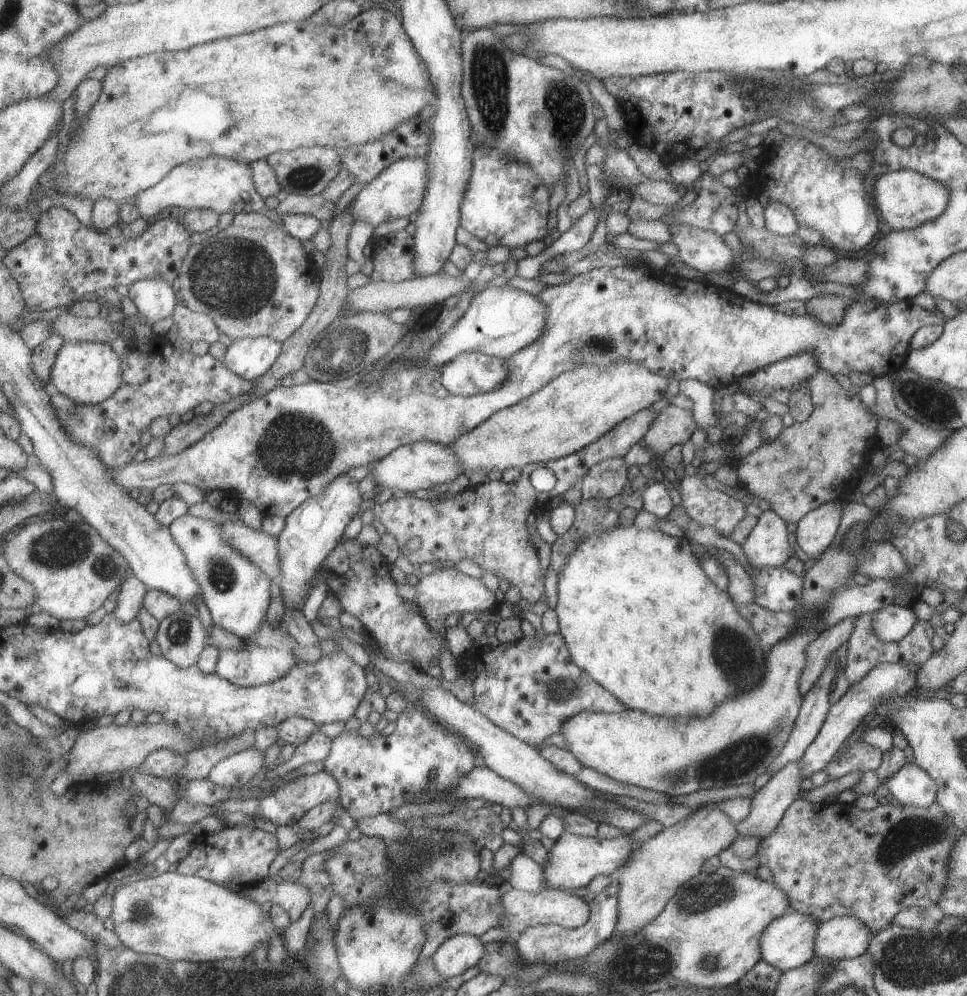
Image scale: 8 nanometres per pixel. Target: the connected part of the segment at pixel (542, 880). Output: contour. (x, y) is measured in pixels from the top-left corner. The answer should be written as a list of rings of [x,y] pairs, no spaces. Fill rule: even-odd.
[[[523,851],[512,863],[508,886],[523,891],[542,892],[548,886],[544,867]]]

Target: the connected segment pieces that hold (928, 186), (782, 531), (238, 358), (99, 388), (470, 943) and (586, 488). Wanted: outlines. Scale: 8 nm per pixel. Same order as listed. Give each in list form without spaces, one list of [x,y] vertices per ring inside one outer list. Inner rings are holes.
[[[897,170],[882,174],[872,185],[873,197],[878,207],[876,214],[880,214],[884,224],[892,228],[892,231],[918,228],[924,222],[930,222],[938,218],[946,208],[950,200],[950,190],[920,172],[913,170]]]
[[[764,511],[742,550],[754,568],[782,567],[792,556],[787,522],[774,511]]]
[[[243,338],[229,346],[225,363],[246,380],[257,381],[271,372],[283,354],[284,343],[270,338]]]
[[[67,342],[62,348],[52,372],[55,391],[69,396],[80,404],[92,406],[110,400],[120,390],[125,381],[122,356],[112,348],[112,344],[103,342]]]
[[[460,934],[444,943],[436,952],[434,962],[438,972],[450,980],[470,968],[479,966],[480,961],[488,954],[487,943],[478,935]]]
[[[624,457],[609,458],[594,464],[581,483],[582,498],[609,499],[620,494],[621,489],[628,482],[628,469]]]

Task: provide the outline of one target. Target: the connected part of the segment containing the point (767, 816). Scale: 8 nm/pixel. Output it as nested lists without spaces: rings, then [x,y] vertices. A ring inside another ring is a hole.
[[[798,760],[788,762],[755,792],[750,814],[742,822],[734,821],[739,834],[760,839],[772,834],[788,806],[799,796],[800,783],[805,778],[800,768]]]

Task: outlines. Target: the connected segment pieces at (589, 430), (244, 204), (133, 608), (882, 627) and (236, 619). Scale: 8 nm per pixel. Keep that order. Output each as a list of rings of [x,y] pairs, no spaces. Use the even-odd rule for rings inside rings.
[[[639,361],[620,364],[608,364],[608,366],[584,365],[579,369],[568,371],[548,383],[522,402],[505,408],[489,418],[483,425],[478,426],[468,434],[462,435],[454,445],[460,462],[466,468],[465,474],[472,470],[484,470],[491,473],[494,470],[508,470],[508,468],[520,468],[524,470],[530,463],[544,464],[556,459],[564,458],[582,450],[584,446],[603,437],[604,434],[614,429],[619,422],[630,418],[640,410],[649,408],[664,398],[668,388],[668,380],[662,374],[654,374],[648,368],[644,368]]]
[[[210,156],[210,158],[204,158],[204,160],[195,160],[180,165],[172,170],[158,186],[137,194],[133,202],[142,210],[142,217],[144,218],[167,215],[169,209],[176,208],[176,206],[186,208],[189,211],[198,210],[198,208],[200,210],[216,210],[220,214],[224,214],[224,212],[259,212],[264,214],[269,210],[266,198],[264,198],[263,194],[260,194],[257,186],[252,163],[240,162],[240,160],[226,158],[226,156]]]
[[[132,573],[122,585],[118,610],[115,612],[116,616],[122,622],[128,622],[128,624],[134,622],[140,616],[150,590],[148,584],[144,584],[138,575]]]
[[[890,605],[878,612],[873,612],[873,628],[880,640],[899,641],[904,638],[918,618],[912,606]]]
[[[189,512],[176,520],[170,528],[176,542],[179,542],[182,550],[186,552],[190,568],[196,572],[196,578],[200,580],[200,584],[204,588],[204,601],[211,611],[214,623],[222,626],[222,628],[228,628],[230,632],[238,634],[240,638],[245,640],[256,638],[260,634],[264,622],[268,620],[268,610],[270,610],[270,600],[272,600],[272,592],[270,592],[271,576],[268,576],[268,573],[262,570],[262,567],[258,566],[250,556],[244,556],[240,552],[240,548],[234,548],[232,542],[228,542],[224,538],[222,524],[211,517],[202,517]]]

